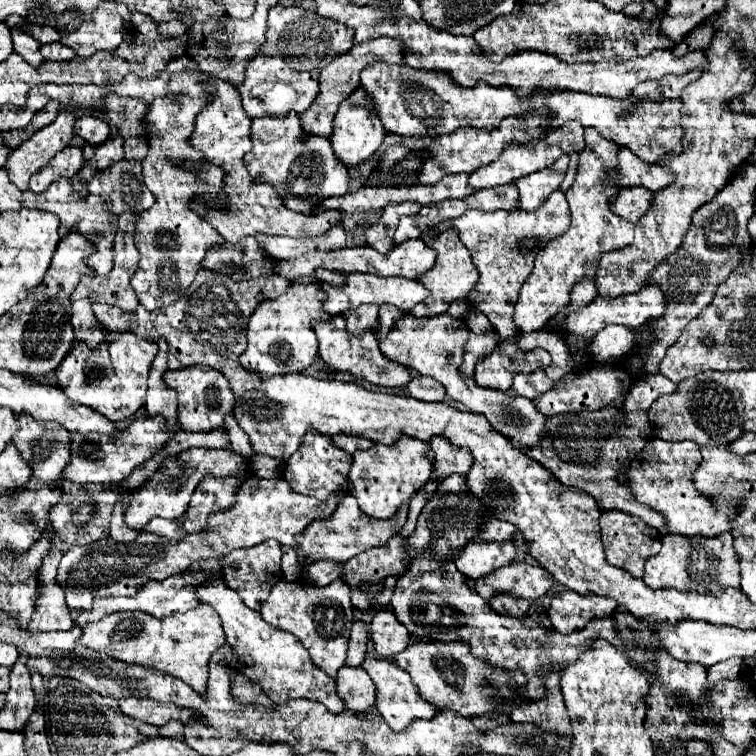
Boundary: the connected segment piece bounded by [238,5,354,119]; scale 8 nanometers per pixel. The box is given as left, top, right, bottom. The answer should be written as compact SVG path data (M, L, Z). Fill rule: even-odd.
M274 5L268 13L266 42L261 52L246 63L244 81L238 85L242 106L250 119L254 117L284 117L290 111L302 113L308 109L318 91L318 75L340 53L352 47L352 29L344 23L316 17L298 5ZM280 43L294 43L294 50L280 50Z

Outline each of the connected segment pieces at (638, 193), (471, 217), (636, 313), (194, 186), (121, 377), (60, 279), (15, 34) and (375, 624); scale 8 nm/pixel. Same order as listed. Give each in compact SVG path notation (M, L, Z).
M620 187L616 197L610 201L610 209L618 217L636 223L648 211L650 201L652 193L644 187Z
M556 189L544 205L540 205L536 211L468 211L464 217L456 217L456 221L448 221L446 225L454 225L460 233L460 241L466 245L466 249L472 253L473 263L479 272L478 283L468 295L468 301L474 309L482 311L490 323L498 329L500 337L510 337L516 333L516 325L512 321L514 303L520 293L520 287L524 285L528 273L532 271L536 249L526 249L526 241L534 241L536 245L544 245L548 239L558 237L568 231L570 225L570 209L566 203L566 197L560 189Z
M652 283L652 285L648 285L648 289L642 289L640 293L634 293L628 297L596 297L590 305L570 313L562 331L572 331L582 337L594 337L598 331L602 331L610 323L618 323L618 325L626 325L626 327L640 327L646 321L654 321L654 319L662 317L664 311L666 311L666 297L664 297L662 289Z
M184 77L184 81L172 81L172 97L154 101L146 113L146 121L148 125L152 125L152 141L150 151L142 161L142 173L144 183L156 197L156 203L148 211L136 215L134 241L140 253L140 263L130 281L132 289L138 295L138 301L144 307L172 305L194 281L196 271L202 267L204 251L210 245L218 245L224 241L220 233L216 233L216 229L208 225L208 221L202 221L202 217L198 217L198 213L188 207L190 197L200 195L206 197L208 203L218 205L222 181L220 169L204 165L200 173L188 173L174 165L174 161L196 161L196 157L200 157L200 153L196 153L188 145L188 137L194 129L194 117L208 103L208 97L210 93L204 93L204 89L196 85L196 81L188 81L188 77Z
M130 331L112 333L112 341L106 339L104 345L96 349L90 349L82 341L74 341L56 369L56 383L68 399L92 407L112 423L120 423L130 419L144 405L148 365L156 353L158 345L154 341L142 339Z
M72 233L68 239L62 239L52 257L52 265L44 275L46 287L58 287L64 297L72 295L82 275L92 275L92 269L84 263L92 253L90 241Z
M19 27L12 28L10 32L14 51L24 57L30 65L38 65L42 61L42 57L38 53L36 40Z
M380 609L370 623L370 639L378 657L392 659L408 645L410 633L390 609Z

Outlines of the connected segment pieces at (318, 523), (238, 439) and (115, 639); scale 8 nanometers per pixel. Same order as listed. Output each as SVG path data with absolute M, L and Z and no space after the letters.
M346 495L328 519L316 519L316 521L312 521L312 525L308 525L304 537L300 537L300 545L296 549L298 561L302 565L310 565L310 563L320 561L320 559L322 561L332 559L336 563L346 563L354 555L358 555L366 549L372 549L372 547L380 547L388 541L388 537L392 537L394 533L400 533L400 529L406 523L406 513L408 513L408 505L402 505L396 511L396 515L390 517L390 519L368 517L356 505L356 497Z
M230 415L226 421L228 427L228 435L230 435L230 445L236 449L236 453L244 453L246 457L252 457L252 447L248 447L248 435L238 427L238 423L234 421L234 417Z
M200 603L196 609L190 609L186 613L172 613L170 617L162 619L152 617L144 611L118 611L106 615L98 623L86 625L82 631L82 645L96 649L98 653L116 657L120 661L154 667L162 673L186 681L188 685L192 685L192 689L200 693L204 693L206 689L210 655L226 643L220 617L206 603Z

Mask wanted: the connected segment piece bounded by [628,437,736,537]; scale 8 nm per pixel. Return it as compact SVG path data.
M648 439L648 445L634 457L628 471L628 483L634 499L664 517L668 533L678 533L684 537L694 537L696 533L712 537L716 533L728 531L728 519L736 515L736 509L716 511L704 495L700 495L692 485L692 471L700 463L700 451L694 441L670 443L664 439Z

